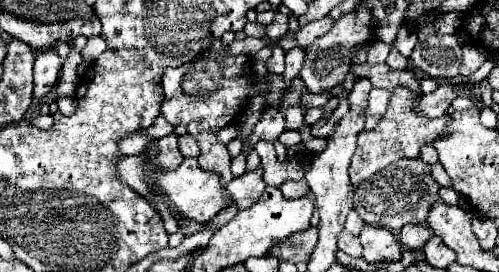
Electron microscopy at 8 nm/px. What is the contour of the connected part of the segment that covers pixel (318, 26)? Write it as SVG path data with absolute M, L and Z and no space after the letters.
M325 16L325 18L321 18L321 20L315 20L315 22L309 22L309 24L301 26L301 28L297 30L297 44L307 48L317 36L323 36L323 34L331 28L331 24L333 24L333 20Z

